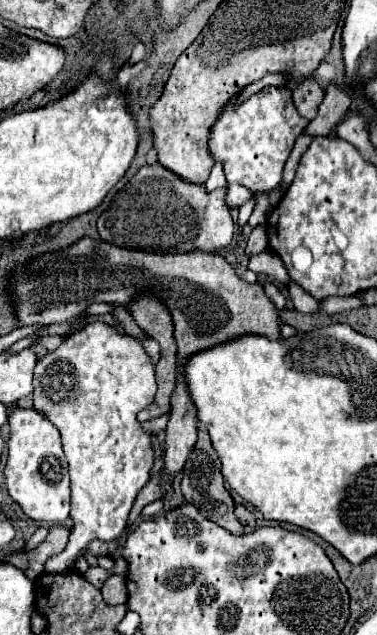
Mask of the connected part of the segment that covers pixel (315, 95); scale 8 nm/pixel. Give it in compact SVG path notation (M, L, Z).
M308 78L306 82L302 82L302 86L292 92L292 98L298 114L306 120L314 120L318 114L318 106L324 98L324 90L316 84L314 78Z

